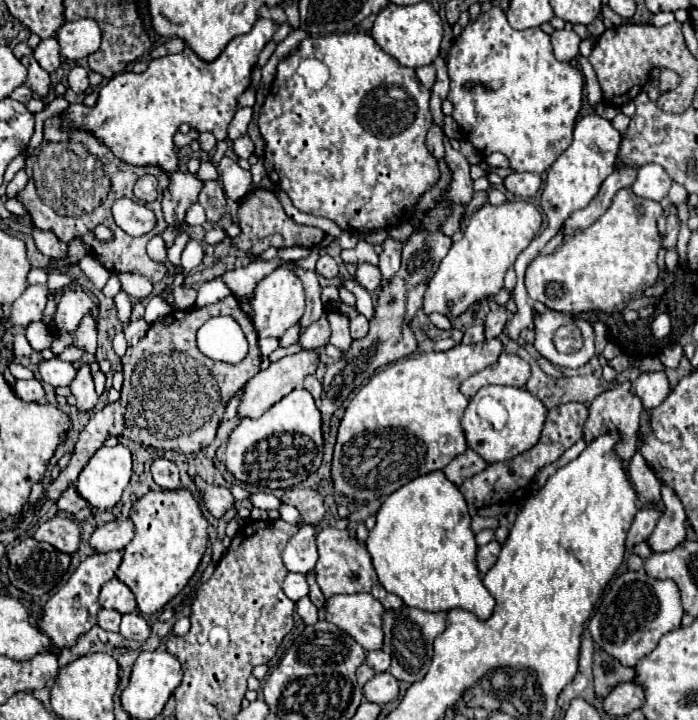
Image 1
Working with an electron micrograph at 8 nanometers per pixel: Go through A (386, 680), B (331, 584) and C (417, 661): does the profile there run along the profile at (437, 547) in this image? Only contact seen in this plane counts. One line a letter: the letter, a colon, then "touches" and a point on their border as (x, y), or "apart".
A: apart
B: touches (377, 576)
C: touches (424, 609)

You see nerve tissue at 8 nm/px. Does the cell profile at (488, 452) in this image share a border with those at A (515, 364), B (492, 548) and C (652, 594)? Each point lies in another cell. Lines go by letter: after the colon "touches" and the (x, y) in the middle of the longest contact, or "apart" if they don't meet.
A: touches (498, 384)
B: apart
C: apart

